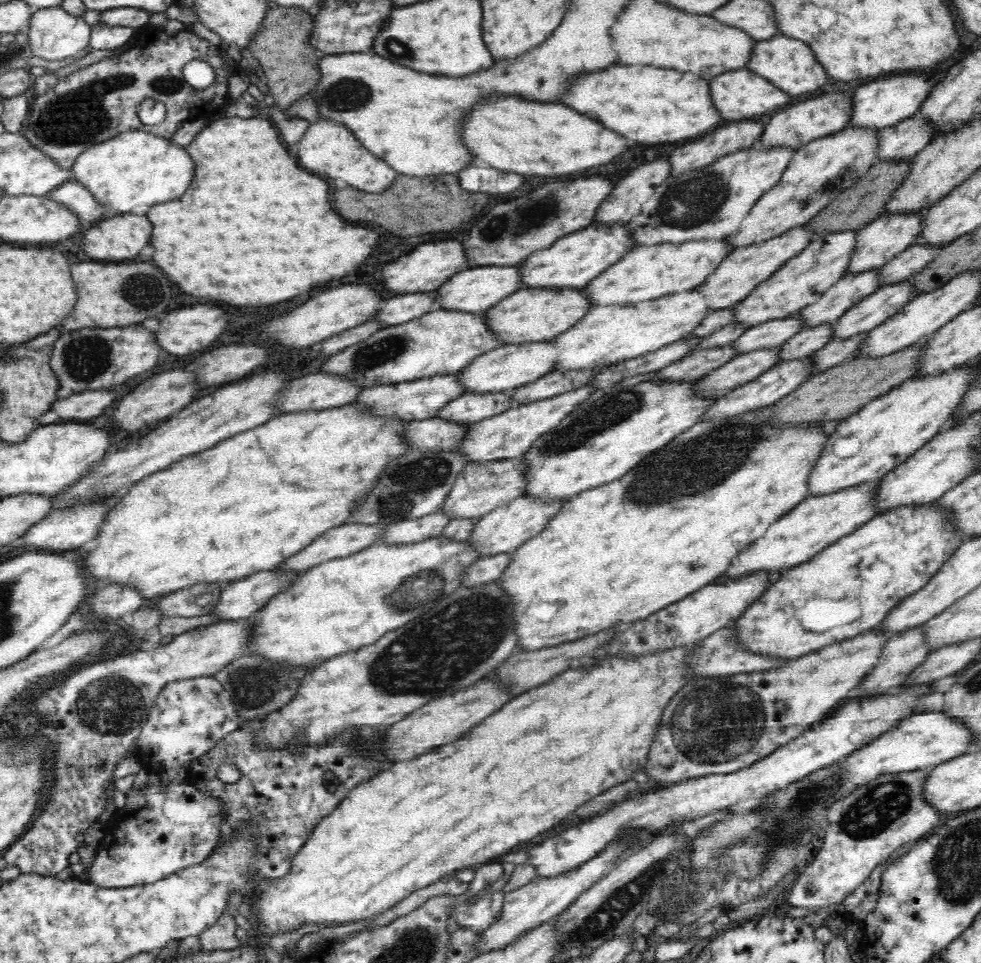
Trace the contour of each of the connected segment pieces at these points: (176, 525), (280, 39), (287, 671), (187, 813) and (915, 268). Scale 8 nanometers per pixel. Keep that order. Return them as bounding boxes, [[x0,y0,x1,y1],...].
[[83,403,410,600],[246,6,328,112],[214,655,324,727],[88,780,226,888],[880,244,943,287]]

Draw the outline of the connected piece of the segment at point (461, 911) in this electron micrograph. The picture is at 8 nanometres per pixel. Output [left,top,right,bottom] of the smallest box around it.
[449,890,504,933]

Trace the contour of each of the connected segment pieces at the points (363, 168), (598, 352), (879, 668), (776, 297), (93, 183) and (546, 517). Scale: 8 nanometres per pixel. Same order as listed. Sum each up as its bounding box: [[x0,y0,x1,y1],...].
[[298,119,396,192],[553,288,708,370],[860,625,930,696],[734,230,857,328],[70,130,195,214],[470,495,564,558]]

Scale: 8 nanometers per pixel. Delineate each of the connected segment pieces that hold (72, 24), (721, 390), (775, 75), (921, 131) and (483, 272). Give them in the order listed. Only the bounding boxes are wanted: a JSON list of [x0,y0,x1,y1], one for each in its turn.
[[27,7,91,60],[694,347,781,398],[746,36,828,96],[876,112,936,160],[430,266,520,313]]

